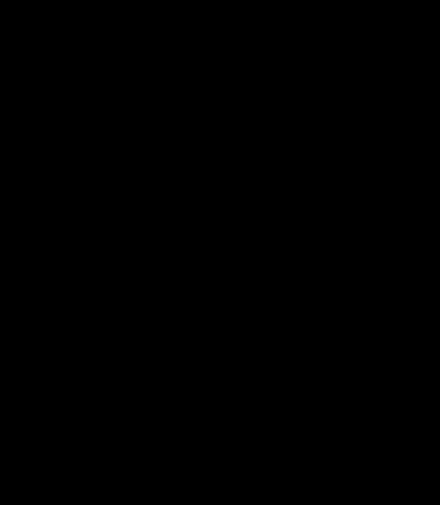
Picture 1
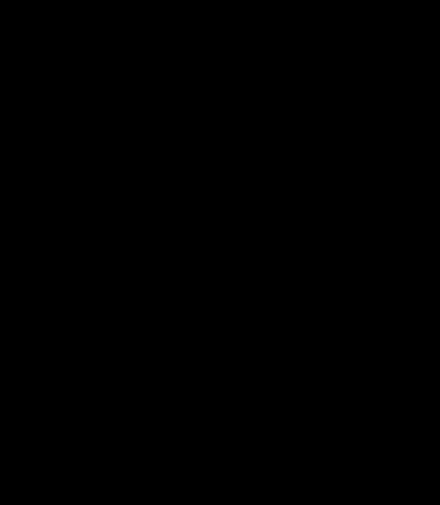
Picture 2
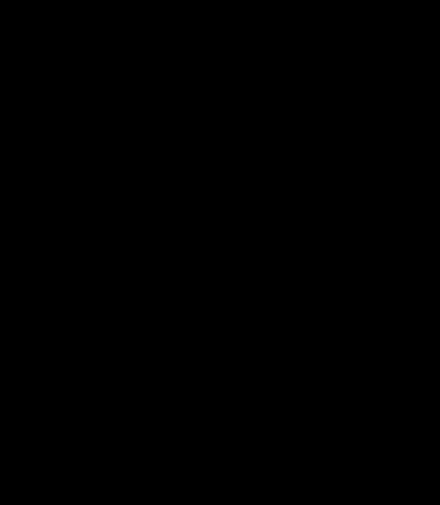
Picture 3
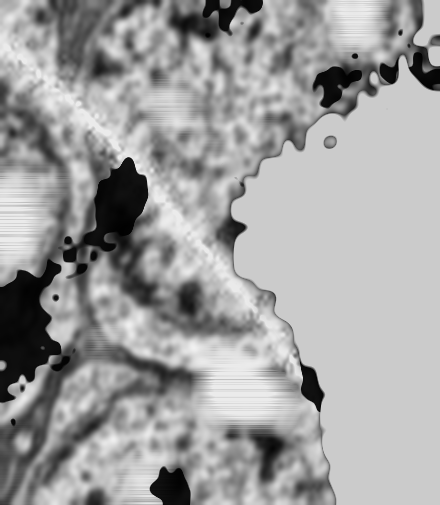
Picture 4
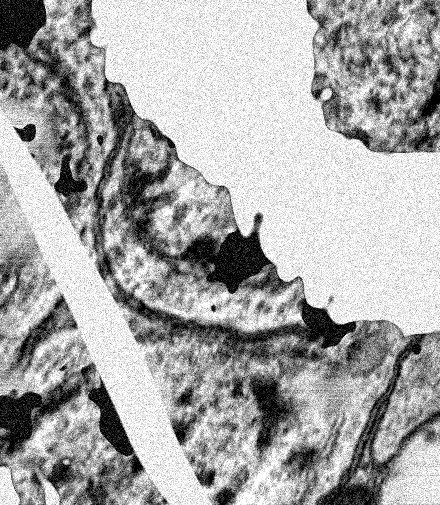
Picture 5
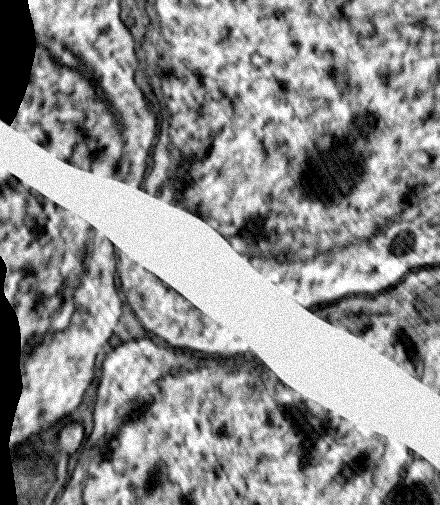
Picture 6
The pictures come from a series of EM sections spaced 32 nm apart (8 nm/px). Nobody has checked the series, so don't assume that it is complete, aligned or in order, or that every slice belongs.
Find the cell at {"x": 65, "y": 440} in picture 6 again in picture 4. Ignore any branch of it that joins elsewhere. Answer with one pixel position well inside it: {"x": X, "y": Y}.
{"x": 23, "y": 441}

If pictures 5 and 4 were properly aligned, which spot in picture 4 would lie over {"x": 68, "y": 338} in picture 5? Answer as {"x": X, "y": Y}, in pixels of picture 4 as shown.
{"x": 92, "y": 367}

